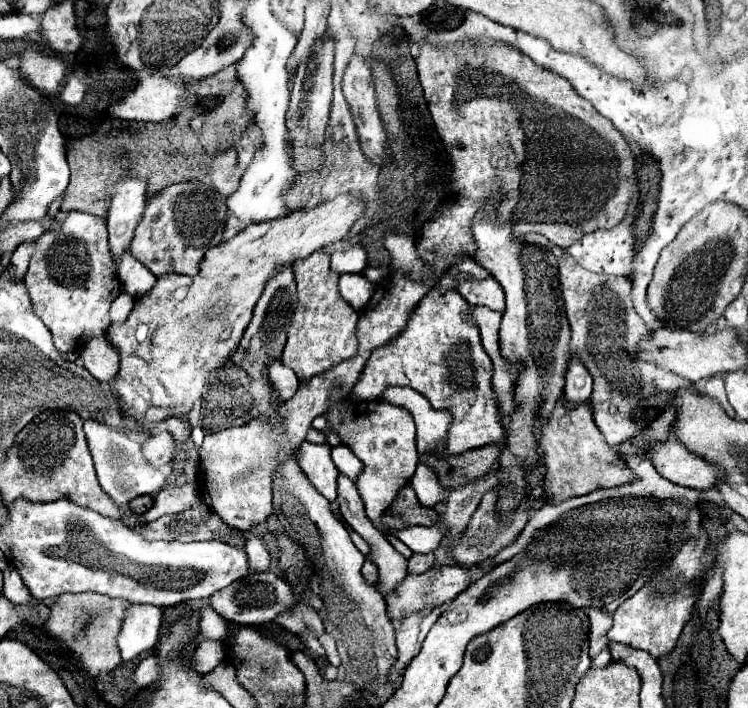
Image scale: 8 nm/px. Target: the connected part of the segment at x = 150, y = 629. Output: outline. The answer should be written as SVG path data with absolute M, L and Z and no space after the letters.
M133 604L123 618L123 628L117 636L117 648L123 660L133 660L145 650L151 650L159 636L161 608L149 604Z

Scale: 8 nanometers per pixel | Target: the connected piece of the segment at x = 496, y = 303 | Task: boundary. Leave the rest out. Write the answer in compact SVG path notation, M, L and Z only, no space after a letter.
M459 276L457 292L469 302L469 304L481 304L491 310L503 312L505 308L505 294L503 288L497 284L495 278L487 280L469 280L469 276Z

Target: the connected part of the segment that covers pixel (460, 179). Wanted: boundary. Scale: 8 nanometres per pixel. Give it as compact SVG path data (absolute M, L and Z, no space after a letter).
M421 42L415 62L435 130L449 154L455 192L455 200L423 224L417 242L417 252L423 262L435 270L435 278L441 278L451 266L459 264L459 260L475 256L471 224L483 204L487 204L491 188L503 188L499 220L511 224L515 238L537 232L555 246L569 248L581 236L597 228L613 228L623 220L637 184L631 148L611 120L581 98L563 76L537 66L517 48L505 44L457 44L453 48L437 48Z

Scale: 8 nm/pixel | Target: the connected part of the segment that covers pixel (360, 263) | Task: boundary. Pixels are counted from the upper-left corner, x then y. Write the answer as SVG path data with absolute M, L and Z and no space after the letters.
M337 242L333 246L331 254L331 272L345 274L345 272L363 272L367 266L367 256L365 250L359 244L349 244L349 242Z

